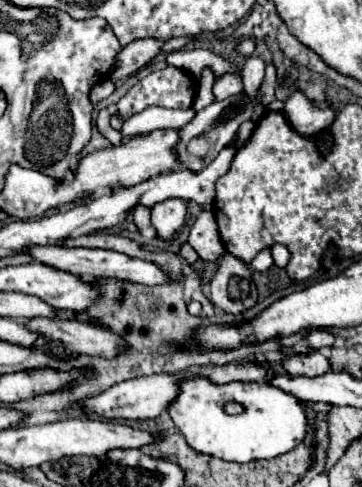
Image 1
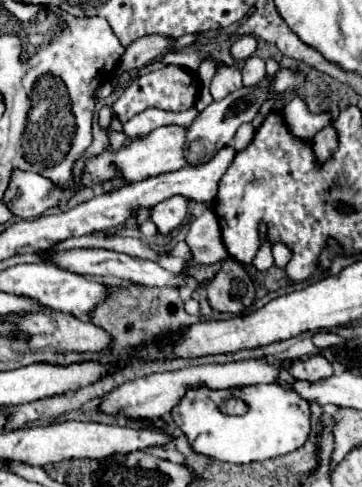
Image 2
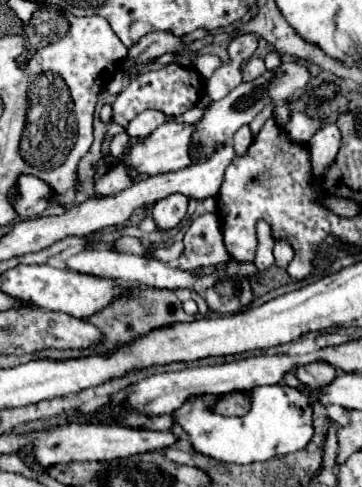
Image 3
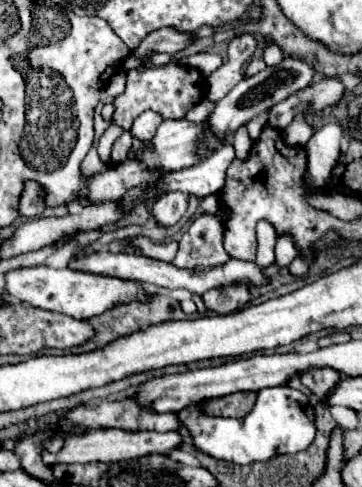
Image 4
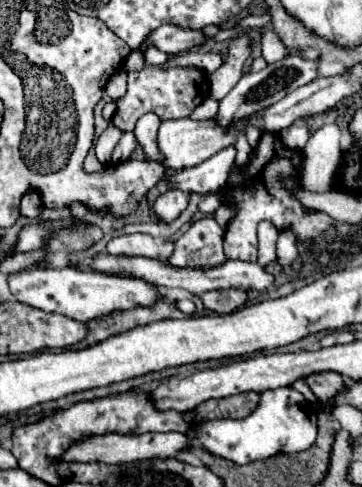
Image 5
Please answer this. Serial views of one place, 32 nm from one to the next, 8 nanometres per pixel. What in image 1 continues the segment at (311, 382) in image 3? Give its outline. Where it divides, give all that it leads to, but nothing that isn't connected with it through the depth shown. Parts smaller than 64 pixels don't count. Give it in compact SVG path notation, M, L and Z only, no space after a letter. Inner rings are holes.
M284 350L284 352L288 356L282 360L282 366L288 370L290 376L318 378L332 372L328 358L320 350L312 350L308 354L290 354L290 350Z

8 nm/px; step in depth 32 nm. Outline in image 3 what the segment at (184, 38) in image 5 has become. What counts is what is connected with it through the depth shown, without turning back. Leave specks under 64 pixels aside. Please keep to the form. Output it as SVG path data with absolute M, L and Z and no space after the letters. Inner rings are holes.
M150 32L128 50L126 58L136 64L144 64L166 52L178 54L182 48L184 48L182 36L176 36L172 32Z

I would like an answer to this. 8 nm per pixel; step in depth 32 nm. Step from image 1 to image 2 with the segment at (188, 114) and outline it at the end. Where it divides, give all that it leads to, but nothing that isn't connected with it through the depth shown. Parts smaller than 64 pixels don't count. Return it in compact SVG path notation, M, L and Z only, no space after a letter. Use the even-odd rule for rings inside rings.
M148 108L140 114L136 114L132 120L128 120L128 124L124 124L124 134L132 140L148 136L152 130L160 128L160 126L168 126L168 124L178 124L178 126L190 126L196 118L200 116L200 112L196 108L184 110L184 112L164 112L160 108Z

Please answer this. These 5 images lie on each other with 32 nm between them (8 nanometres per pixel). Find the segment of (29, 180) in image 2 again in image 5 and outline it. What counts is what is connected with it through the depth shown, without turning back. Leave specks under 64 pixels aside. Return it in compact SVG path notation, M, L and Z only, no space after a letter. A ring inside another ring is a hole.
M30 190L30 192L22 198L20 212L22 212L22 216L26 216L26 218L36 218L36 216L40 214L40 210L42 210L42 200L40 200L40 196L38 196L34 190Z

